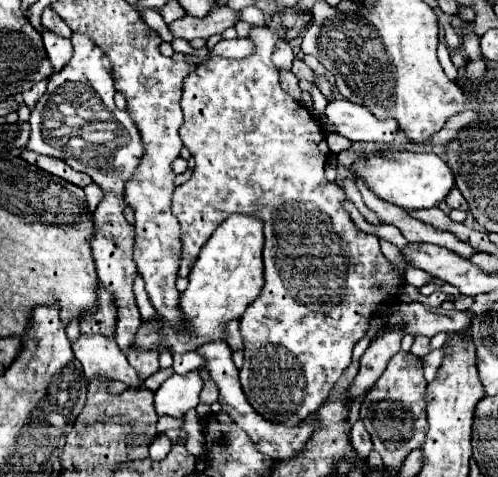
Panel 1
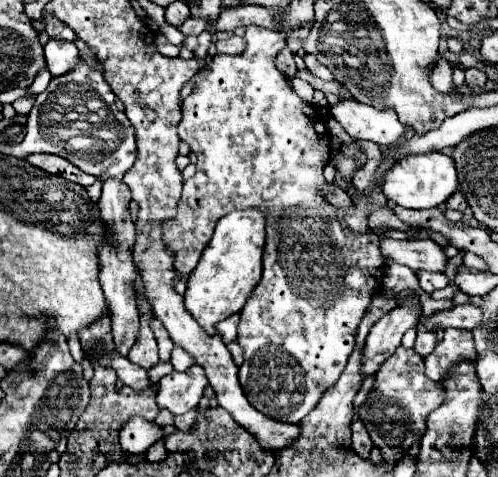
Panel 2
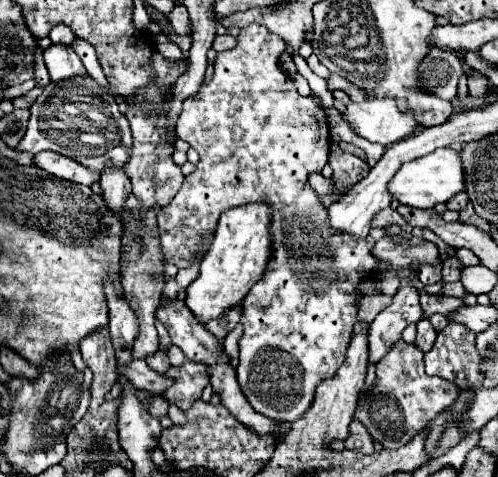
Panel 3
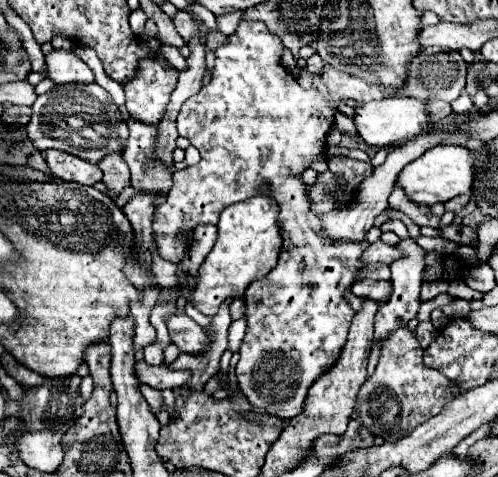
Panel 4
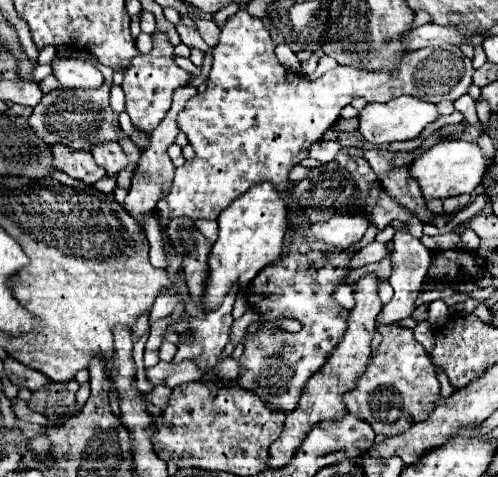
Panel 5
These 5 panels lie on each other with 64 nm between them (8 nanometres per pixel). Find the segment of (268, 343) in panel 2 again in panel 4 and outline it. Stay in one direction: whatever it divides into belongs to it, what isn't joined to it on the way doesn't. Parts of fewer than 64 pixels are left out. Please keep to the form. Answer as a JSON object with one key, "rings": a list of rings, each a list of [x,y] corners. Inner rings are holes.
{"rings":[[[242,20],[238,24],[238,30],[236,34],[230,36],[228,44],[220,46],[216,50],[216,64],[214,64],[214,72],[212,72],[212,80],[208,86],[202,86],[202,90],[188,98],[184,104],[182,104],[182,110],[178,114],[178,134],[188,138],[190,144],[194,148],[198,148],[198,152],[202,154],[202,160],[200,164],[196,166],[190,166],[186,170],[180,170],[174,174],[174,186],[172,190],[168,192],[166,196],[166,202],[160,204],[154,212],[154,234],[156,234],[156,244],[158,244],[158,254],[168,260],[168,262],[174,262],[174,264],[180,264],[184,254],[186,254],[186,234],[192,232],[196,226],[200,224],[218,224],[218,216],[220,212],[230,206],[230,204],[236,204],[238,200],[248,200],[252,196],[256,196],[260,192],[260,186],[270,186],[270,196],[276,200],[276,204],[280,206],[280,216],[278,216],[278,226],[280,226],[280,234],[282,234],[282,252],[278,256],[278,264],[260,280],[252,282],[244,294],[244,302],[246,302],[246,336],[242,340],[242,346],[240,346],[240,362],[238,362],[238,368],[236,368],[236,378],[238,378],[238,388],[240,392],[248,398],[248,402],[252,404],[252,408],[256,412],[264,412],[264,414],[270,414],[270,416],[278,416],[282,420],[290,420],[292,416],[298,416],[302,410],[304,410],[304,396],[308,394],[308,388],[318,380],[318,376],[322,376],[324,372],[328,372],[328,368],[336,362],[336,356],[340,356],[340,348],[344,348],[344,340],[348,336],[348,328],[350,328],[350,320],[354,316],[354,310],[350,308],[350,304],[344,300],[344,294],[352,288],[352,284],[356,282],[356,272],[360,268],[364,268],[366,264],[360,260],[364,248],[368,248],[368,242],[360,242],[360,244],[352,244],[348,240],[328,240],[328,236],[324,236],[324,228],[320,228],[322,224],[322,218],[316,216],[310,206],[312,206],[312,200],[308,198],[308,186],[302,182],[302,172],[306,168],[310,168],[314,162],[318,160],[324,160],[324,154],[326,154],[326,134],[330,132],[332,124],[334,124],[334,108],[322,98],[322,94],[316,90],[316,88],[308,88],[304,90],[296,78],[292,74],[288,74],[288,70],[280,64],[280,52],[278,48],[282,48],[282,40],[278,36],[272,36],[268,32],[268,28],[262,24],[262,22],[250,22],[250,20]]]}

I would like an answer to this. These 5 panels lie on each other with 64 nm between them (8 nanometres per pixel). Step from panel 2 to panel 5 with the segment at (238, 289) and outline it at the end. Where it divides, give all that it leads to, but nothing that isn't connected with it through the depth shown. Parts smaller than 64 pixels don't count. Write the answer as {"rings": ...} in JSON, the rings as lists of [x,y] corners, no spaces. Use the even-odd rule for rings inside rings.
{"rings":[[[270,182],[256,184],[218,216],[220,236],[208,256],[208,292],[204,296],[204,304],[208,304],[208,308],[218,308],[234,284],[244,288],[266,266],[280,258],[288,228],[286,216],[286,206]]]}

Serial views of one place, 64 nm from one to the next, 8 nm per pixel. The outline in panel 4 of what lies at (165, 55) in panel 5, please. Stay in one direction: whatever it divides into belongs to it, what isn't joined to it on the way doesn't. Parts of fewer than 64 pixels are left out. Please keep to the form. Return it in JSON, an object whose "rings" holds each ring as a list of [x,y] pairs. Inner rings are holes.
{"rings":[[[160,52],[156,54],[156,60],[142,60],[136,78],[124,88],[128,112],[146,124],[158,124],[176,82],[178,70],[168,68],[168,62]]]}

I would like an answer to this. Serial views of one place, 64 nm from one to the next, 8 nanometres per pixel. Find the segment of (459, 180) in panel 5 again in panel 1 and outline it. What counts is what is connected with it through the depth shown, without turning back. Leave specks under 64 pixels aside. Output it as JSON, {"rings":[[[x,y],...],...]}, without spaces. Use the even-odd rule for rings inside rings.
{"rings":[[[376,152],[370,158],[358,158],[352,164],[352,174],[362,180],[378,198],[396,204],[404,210],[420,210],[438,206],[454,188],[454,176],[444,160],[432,152]]]}

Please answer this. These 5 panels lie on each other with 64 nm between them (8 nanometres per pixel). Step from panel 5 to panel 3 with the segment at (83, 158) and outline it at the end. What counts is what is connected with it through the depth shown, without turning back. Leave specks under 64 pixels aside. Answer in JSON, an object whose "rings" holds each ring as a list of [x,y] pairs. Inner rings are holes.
{"rings":[[[40,152],[34,156],[34,164],[46,172],[50,172],[52,176],[58,176],[62,180],[70,180],[76,184],[84,184],[84,186],[92,186],[94,182],[100,180],[98,172],[92,172],[88,168],[84,168],[82,164],[60,156],[56,152]]]}

